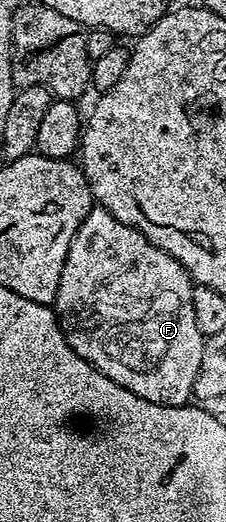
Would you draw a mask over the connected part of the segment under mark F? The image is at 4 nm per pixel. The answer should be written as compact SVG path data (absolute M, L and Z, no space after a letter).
M92 208L68 248L52 309L71 348L108 380L116 380L152 404L184 406L191 401L206 343L192 312L195 285L181 264L156 248L135 226L120 224L107 210Z

